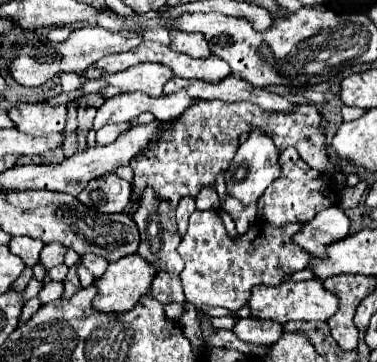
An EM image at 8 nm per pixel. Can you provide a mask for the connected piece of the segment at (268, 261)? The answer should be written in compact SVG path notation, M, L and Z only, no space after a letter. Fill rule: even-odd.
M195 211L189 219L189 229L177 247L185 261L185 269L181 271L185 299L195 307L215 305L237 311L247 303L253 285L265 283L269 287L279 287L287 275L311 265L313 257L291 239L297 231L301 231L301 227L303 223L275 227L265 219L257 219L245 235L229 237L217 211Z

